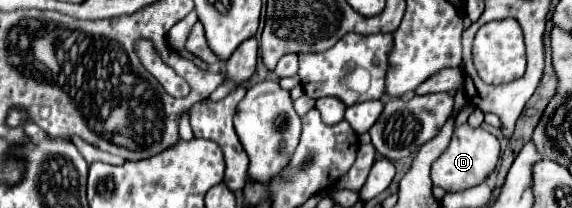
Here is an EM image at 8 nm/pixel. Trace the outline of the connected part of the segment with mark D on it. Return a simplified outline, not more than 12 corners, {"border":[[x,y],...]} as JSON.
{"border":[[470,124],[456,126],[432,164],[446,192],[482,184],[496,170],[500,142]]}

